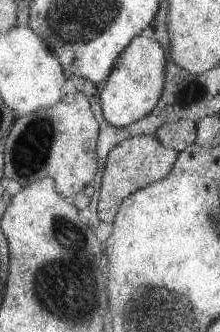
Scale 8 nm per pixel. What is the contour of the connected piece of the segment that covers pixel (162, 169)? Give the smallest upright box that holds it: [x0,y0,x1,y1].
[98,135,179,225]

